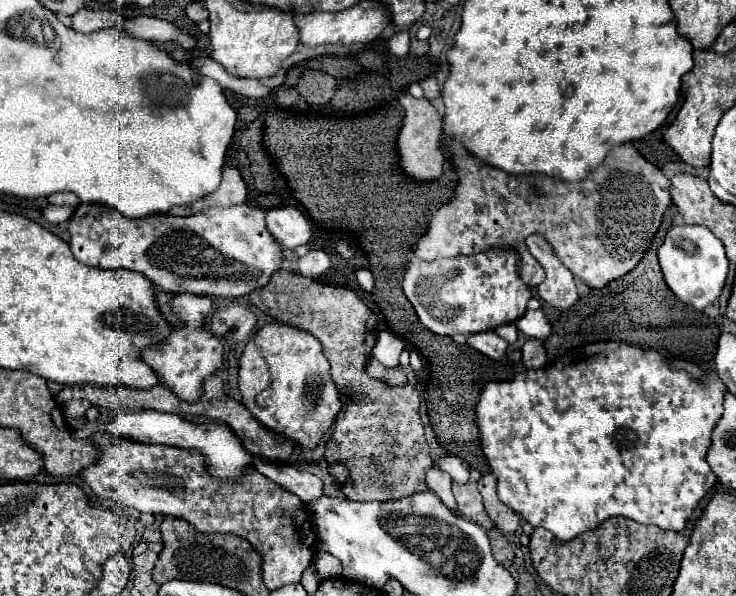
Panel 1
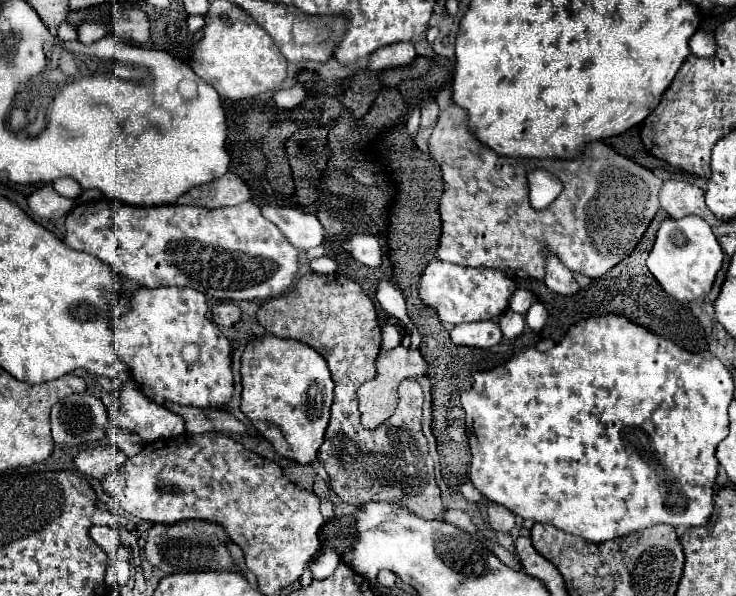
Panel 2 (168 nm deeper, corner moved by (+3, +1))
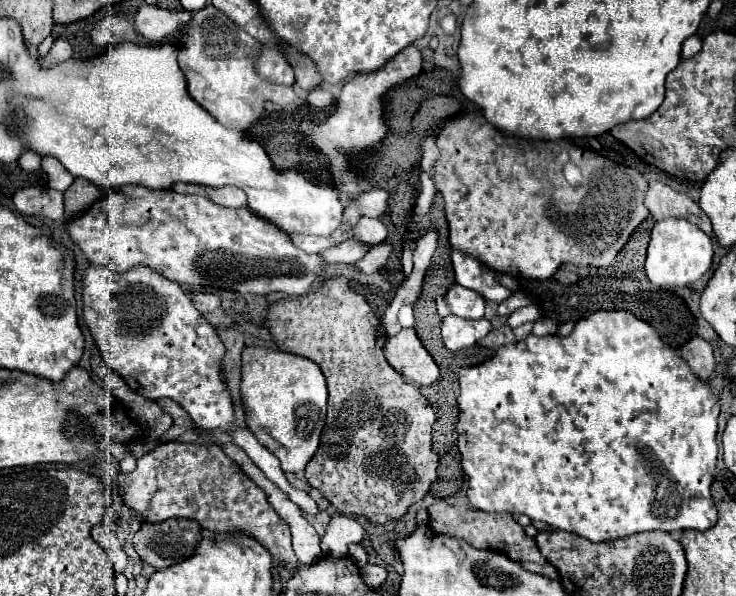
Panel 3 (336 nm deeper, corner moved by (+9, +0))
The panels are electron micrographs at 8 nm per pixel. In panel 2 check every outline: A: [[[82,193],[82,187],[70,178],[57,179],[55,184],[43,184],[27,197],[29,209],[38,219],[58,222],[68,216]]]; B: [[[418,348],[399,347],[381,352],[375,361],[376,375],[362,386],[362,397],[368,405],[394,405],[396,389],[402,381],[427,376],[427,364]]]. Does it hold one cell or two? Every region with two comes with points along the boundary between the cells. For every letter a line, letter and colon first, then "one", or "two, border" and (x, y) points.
A: two, border (52, 184), (51, 186), (59, 194), (75, 200)
B: one

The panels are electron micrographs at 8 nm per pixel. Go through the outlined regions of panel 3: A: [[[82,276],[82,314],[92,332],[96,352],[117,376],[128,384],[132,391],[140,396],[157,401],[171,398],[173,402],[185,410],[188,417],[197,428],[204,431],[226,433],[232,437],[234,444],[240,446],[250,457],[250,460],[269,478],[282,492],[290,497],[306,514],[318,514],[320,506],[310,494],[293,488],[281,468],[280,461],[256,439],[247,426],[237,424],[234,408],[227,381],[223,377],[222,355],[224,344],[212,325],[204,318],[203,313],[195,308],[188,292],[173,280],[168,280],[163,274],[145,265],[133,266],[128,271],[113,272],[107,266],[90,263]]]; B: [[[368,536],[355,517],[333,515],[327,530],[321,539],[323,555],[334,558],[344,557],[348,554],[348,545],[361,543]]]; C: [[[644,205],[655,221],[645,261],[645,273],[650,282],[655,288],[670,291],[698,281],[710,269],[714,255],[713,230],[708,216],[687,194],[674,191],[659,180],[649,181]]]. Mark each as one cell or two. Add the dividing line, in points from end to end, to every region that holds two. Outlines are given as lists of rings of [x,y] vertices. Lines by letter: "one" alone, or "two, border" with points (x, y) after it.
A: one
B: one
C: two, border (655, 221), (671, 216), (684, 217), (690, 222), (695, 223), (711, 237)

